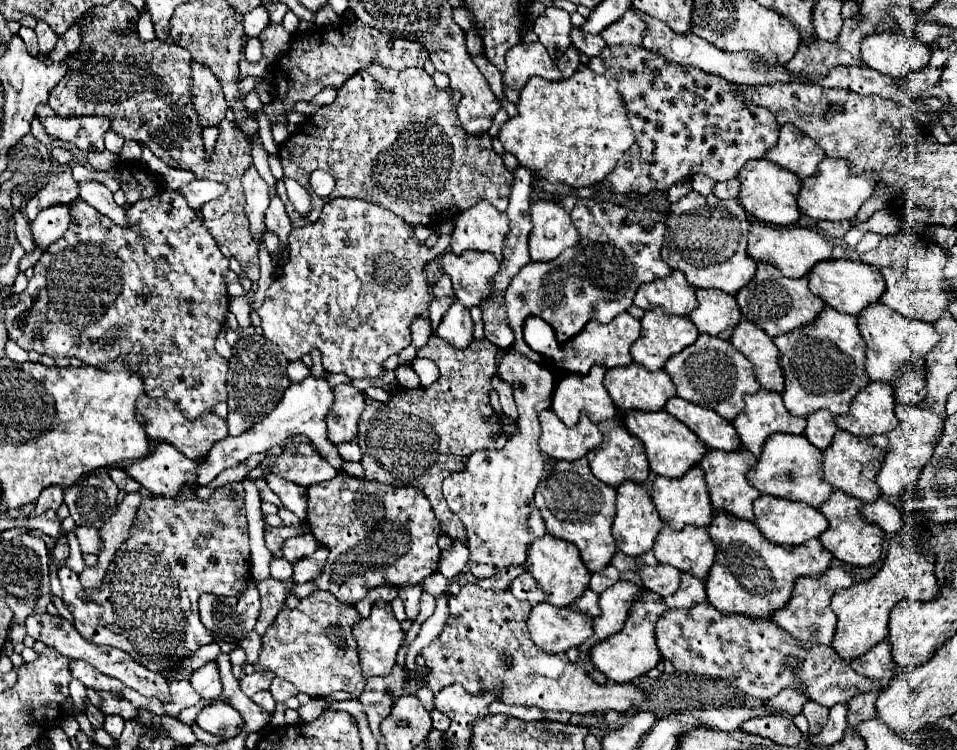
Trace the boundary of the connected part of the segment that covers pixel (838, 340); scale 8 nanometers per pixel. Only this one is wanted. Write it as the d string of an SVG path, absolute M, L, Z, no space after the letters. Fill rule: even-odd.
M828 304L816 320L788 334L776 336L774 344L780 350L780 366L786 378L786 390L782 394L784 406L794 416L806 418L822 408L834 414L846 414L856 392L870 382L864 370L866 344L858 330L858 318L838 312Z

